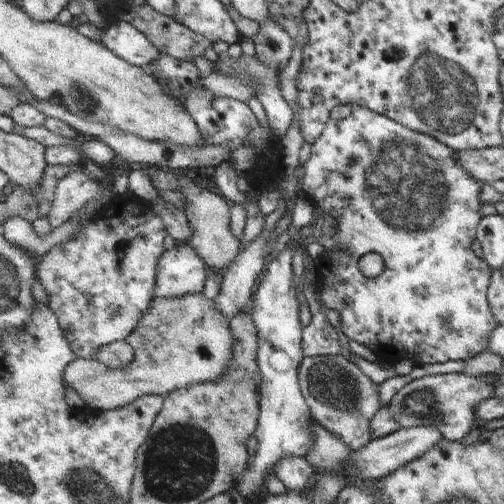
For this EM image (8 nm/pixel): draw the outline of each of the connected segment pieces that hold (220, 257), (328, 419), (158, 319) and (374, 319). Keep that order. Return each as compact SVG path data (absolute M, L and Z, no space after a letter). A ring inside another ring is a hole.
M179 172L177 174L179 191L185 196L185 216L193 232L188 244L196 249L197 256L201 257L212 274L222 274L236 262L236 256L241 249L240 242L229 232L229 207L219 195L199 188L193 180Z
M339 355L303 357L297 367L299 392L311 419L337 436L351 451L371 440L369 420L379 410L377 384L373 384L353 362Z
M202 293L188 294L181 298L155 298L149 308L150 310L141 316L140 327L131 332L125 340L135 350L135 360L129 366L123 367L119 372L100 375L93 372L90 360L78 358L65 368L63 374L65 388L75 390L86 407L97 411L120 409L133 404L141 396L159 394L166 397L173 391L181 390L191 384L219 379L228 371L232 364L232 331L228 320L225 320L211 299L205 298Z
M336 104L327 110L325 124L320 130L317 140L310 146L309 158L302 165L301 194L314 207L316 214L322 214L324 219L336 230L336 240L333 240L335 246L331 249L325 248L316 261L318 271L315 272L313 280L313 287L319 291L316 298L322 306L335 310L339 314L339 330L347 336L348 340L367 346L378 358L391 364L405 359L414 365L422 366L423 364L439 364L449 362L449 360L464 361L473 358L477 354L487 351L485 348L487 336L497 328L497 322L491 316L489 304L485 298L491 270L483 260L473 254L470 248L471 242L475 240L475 227L483 217L479 202L479 192L483 184L473 180L473 176L469 176L469 172L465 172L465 168L461 168L461 164L457 164L457 160L453 160L453 152L455 150L437 142L435 138L421 134L421 132L413 132L361 105ZM367 252L377 252L383 260L383 270L375 278L363 277L363 274L357 269L357 260Z

